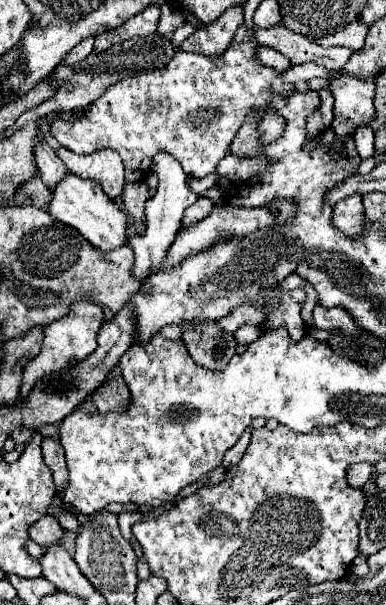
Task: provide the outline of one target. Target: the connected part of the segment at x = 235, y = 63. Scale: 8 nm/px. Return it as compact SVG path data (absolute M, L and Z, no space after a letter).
M240 26L234 42L220 58L206 58L180 50L166 68L130 76L108 88L76 122L52 120L50 134L76 154L112 148L122 156L128 172L148 174L152 156L168 152L182 164L190 178L204 178L212 174L220 158L230 152L230 142L250 108L262 110L272 100L274 92L288 96L294 92L294 82L314 76L326 78L330 72L308 62L278 74L274 68L260 64L256 56L258 46L260 44L248 36L248 28Z

